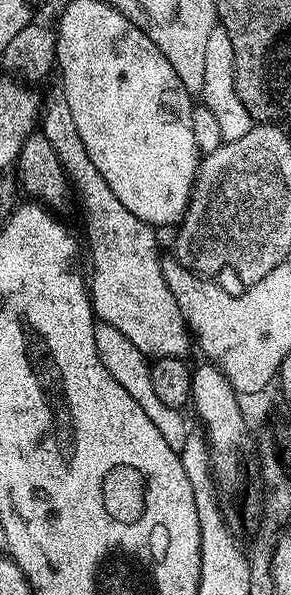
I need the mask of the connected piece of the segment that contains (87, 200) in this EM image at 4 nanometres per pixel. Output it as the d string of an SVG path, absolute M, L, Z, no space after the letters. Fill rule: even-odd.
M54 86L44 96L40 130L44 138L52 142L52 150L56 150L58 161L86 211L86 236L90 239L90 260L94 263L94 273L88 276L88 287L95 317L120 330L120 334L124 334L124 338L128 338L128 342L147 358L179 355L183 351L182 344L191 343L192 336L162 273L158 236L154 233L157 231L124 207L120 198L112 194L108 182L104 182L100 170L92 166L84 142L80 142L80 134L76 134L76 122L72 110L68 110L68 98L64 98L61 87Z

